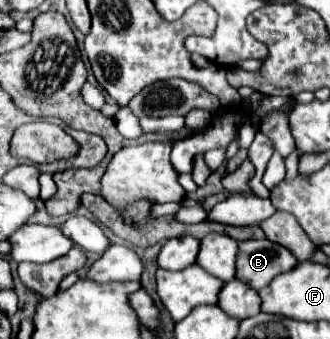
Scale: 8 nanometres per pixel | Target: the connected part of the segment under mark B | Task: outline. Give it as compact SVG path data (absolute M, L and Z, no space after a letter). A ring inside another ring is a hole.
M268 239L242 241L236 257L236 279L260 291L276 275L290 271L296 263L296 257L288 249Z

